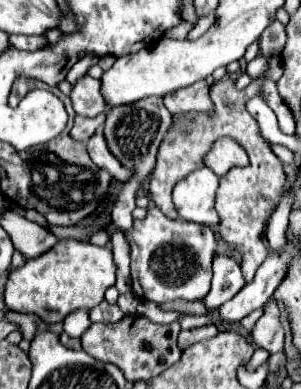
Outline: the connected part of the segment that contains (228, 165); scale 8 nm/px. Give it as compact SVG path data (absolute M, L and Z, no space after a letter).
M221 138L213 142L211 152L207 152L205 156L205 166L211 168L217 176L223 176L235 166L247 166L247 164L249 164L247 152L241 148L241 144L229 138Z

